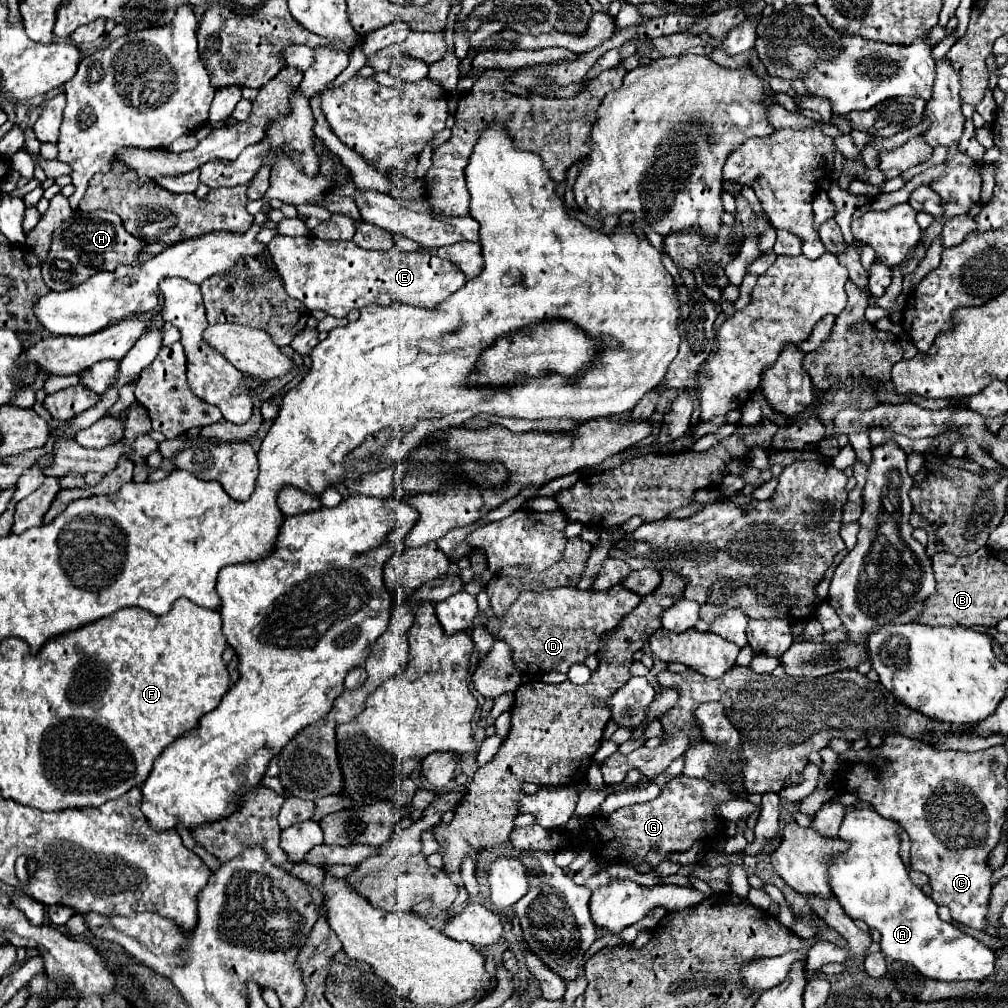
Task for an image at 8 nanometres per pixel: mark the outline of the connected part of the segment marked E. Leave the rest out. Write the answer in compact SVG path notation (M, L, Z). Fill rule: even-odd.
M275 235L267 245L269 257L283 277L289 297L301 301L309 311L321 309L333 317L345 317L349 309L361 309L371 303L389 305L395 301L435 307L451 295L451 287L463 287L467 277L455 263L431 255L425 248L405 252L399 247L387 251L365 251L353 241L321 241L315 235L285 237Z

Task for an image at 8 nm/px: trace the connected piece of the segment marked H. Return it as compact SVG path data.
M111 211L73 213L71 221L67 221L67 225L61 225L55 231L47 263L41 269L43 281L53 291L77 287L99 271L113 271L119 265L141 265L139 255L143 253L143 247L145 241L127 233L119 215Z

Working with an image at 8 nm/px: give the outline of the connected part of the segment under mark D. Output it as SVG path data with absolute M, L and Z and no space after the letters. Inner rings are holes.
M617 585L611 591L579 591L577 587L559 587L549 589L547 593L521 593L505 619L493 617L485 627L493 633L495 639L503 639L511 645L513 661L521 669L521 673L531 677L539 677L549 669L567 673L571 665L583 663L585 657L595 655L599 649L601 633L613 629L629 611L633 611L641 603L641 599L641 595L631 593L623 585Z

